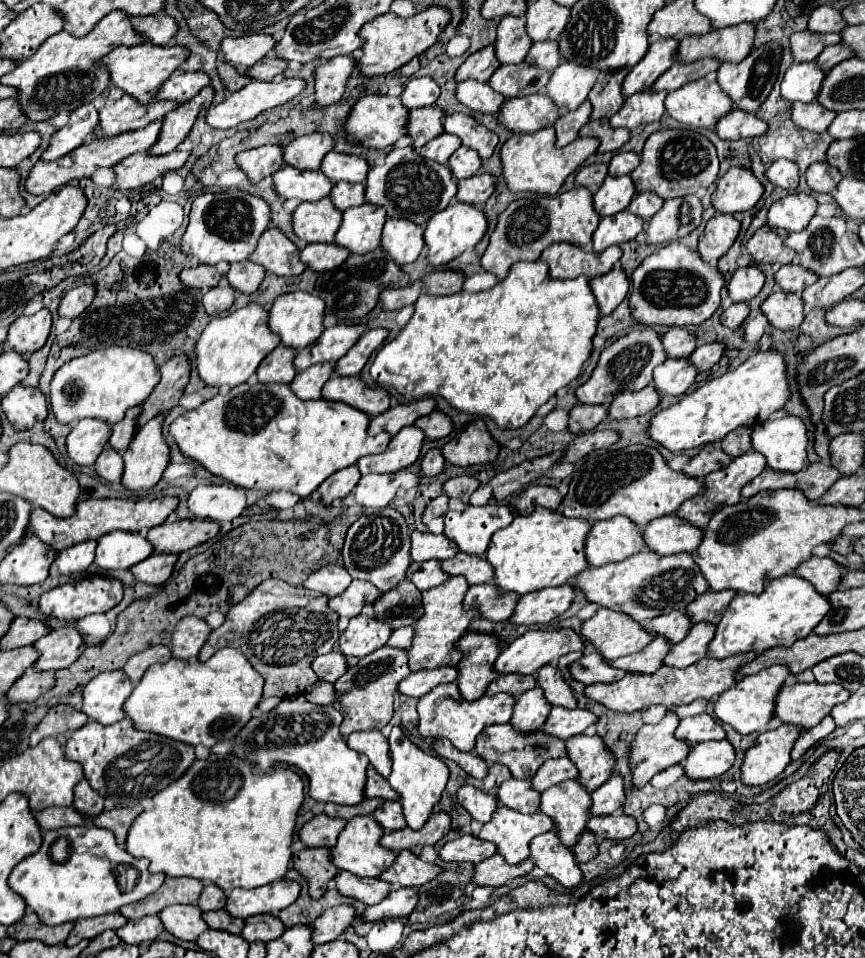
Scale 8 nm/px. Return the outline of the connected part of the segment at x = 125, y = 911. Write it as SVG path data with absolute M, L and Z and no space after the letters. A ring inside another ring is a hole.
M165 878L163 886L157 892L153 892L149 898L123 906L119 912L125 918L135 920L147 914L159 914L159 910L171 904L195 904L203 886L205 884L197 882L195 878Z

